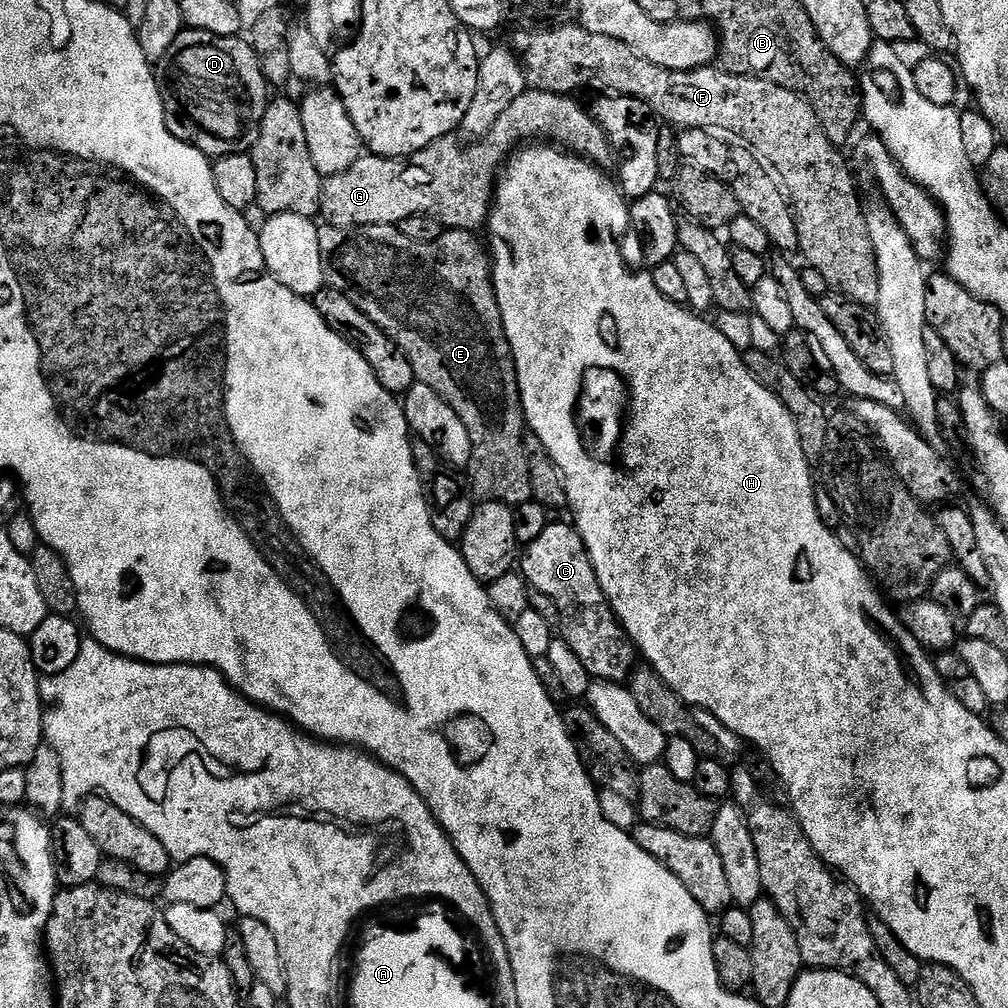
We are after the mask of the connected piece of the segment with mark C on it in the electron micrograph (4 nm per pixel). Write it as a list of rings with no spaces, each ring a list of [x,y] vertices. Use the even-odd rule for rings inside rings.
[[[549,522],[546,530],[542,530],[542,534],[538,534],[538,538],[534,538],[534,542],[530,542],[523,549],[518,560],[518,568],[527,578],[528,586],[532,591],[554,598],[554,606],[558,606],[560,615],[559,635],[568,643],[570,650],[574,650],[574,654],[578,654],[578,659],[582,661],[582,666],[586,666],[593,681],[609,684],[627,681],[638,664],[636,646],[620,625],[620,620],[614,614],[614,610],[608,605],[606,594],[598,582],[598,574],[590,562],[590,554],[586,550],[582,538],[576,533],[575,527],[571,523]]]

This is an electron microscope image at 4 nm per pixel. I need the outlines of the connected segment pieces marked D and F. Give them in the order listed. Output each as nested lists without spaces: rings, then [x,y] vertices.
[[[185,30],[181,32],[178,38],[174,38],[174,46],[170,46],[170,50],[166,50],[166,58],[160,60],[158,65],[158,83],[160,86],[160,97],[164,103],[164,121],[170,130],[170,134],[174,134],[174,138],[178,138],[182,142],[194,146],[201,154],[209,158],[229,156],[230,154],[238,154],[239,152],[251,153],[252,148],[258,142],[262,118],[266,114],[270,103],[270,95],[268,96],[270,85],[264,79],[260,59],[256,57],[256,51],[252,49],[252,45],[247,39],[240,36],[219,36],[218,34]]]
[[[573,22],[562,26],[561,28],[549,28],[547,30],[520,30],[515,33],[517,36],[513,38],[511,47],[514,49],[519,61],[524,66],[524,75],[528,77],[529,85],[543,92],[553,92],[559,96],[572,96],[580,94],[583,88],[596,88],[600,94],[615,94],[618,96],[633,96],[639,100],[645,100],[650,105],[652,111],[656,113],[661,121],[669,120],[672,124],[677,124],[677,129],[687,130],[690,128],[700,128],[704,132],[712,132],[715,130],[720,134],[731,134],[736,138],[743,138],[771,167],[774,169],[775,175],[782,181],[783,187],[786,189],[787,195],[790,197],[790,203],[794,209],[796,217],[796,229],[798,230],[798,238],[800,239],[800,252],[805,256],[807,267],[818,270],[818,274],[822,274],[822,278],[826,278],[829,289],[835,290],[842,296],[848,296],[854,302],[874,306],[878,302],[878,262],[874,254],[874,242],[870,242],[870,230],[868,229],[868,217],[866,215],[865,205],[860,205],[860,196],[856,193],[856,180],[852,177],[852,172],[848,169],[848,164],[844,161],[844,156],[839,147],[830,142],[830,138],[826,138],[824,128],[820,124],[820,120],[816,117],[816,111],[806,103],[799,94],[786,90],[782,86],[778,86],[774,82],[766,82],[757,76],[734,76],[731,72],[724,71],[720,66],[709,66],[706,68],[695,68],[689,72],[682,70],[670,70],[658,66],[654,62],[650,62],[646,58],[637,56],[630,46],[626,46],[622,42],[618,42],[614,38],[606,38],[606,34],[594,34],[590,30],[586,30],[579,23]]]

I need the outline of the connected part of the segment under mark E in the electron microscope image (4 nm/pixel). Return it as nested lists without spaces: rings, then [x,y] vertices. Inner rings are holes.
[[[367,224],[361,228],[321,227],[318,242],[322,250],[322,270],[324,271],[327,287],[346,294],[346,298],[350,298],[350,302],[354,302],[354,306],[358,306],[358,310],[362,310],[366,314],[366,318],[370,318],[370,322],[377,324],[404,351],[406,358],[410,358],[410,366],[414,366],[417,381],[430,386],[430,390],[438,390],[438,394],[454,410],[454,414],[458,414],[458,418],[462,418],[466,430],[470,430],[472,461],[468,463],[466,476],[470,481],[473,493],[481,501],[496,500],[499,504],[515,506],[525,504],[527,500],[533,499],[530,466],[528,465],[530,448],[524,445],[524,432],[526,436],[524,407],[520,401],[520,391],[516,381],[516,367],[510,350],[510,342],[506,338],[506,330],[502,322],[502,310],[498,306],[498,298],[492,281],[492,258],[489,249],[482,243],[481,237],[479,240],[476,236],[479,235],[459,230],[446,230],[434,242],[419,244],[410,238],[406,238],[406,234],[402,234],[397,225]]]

